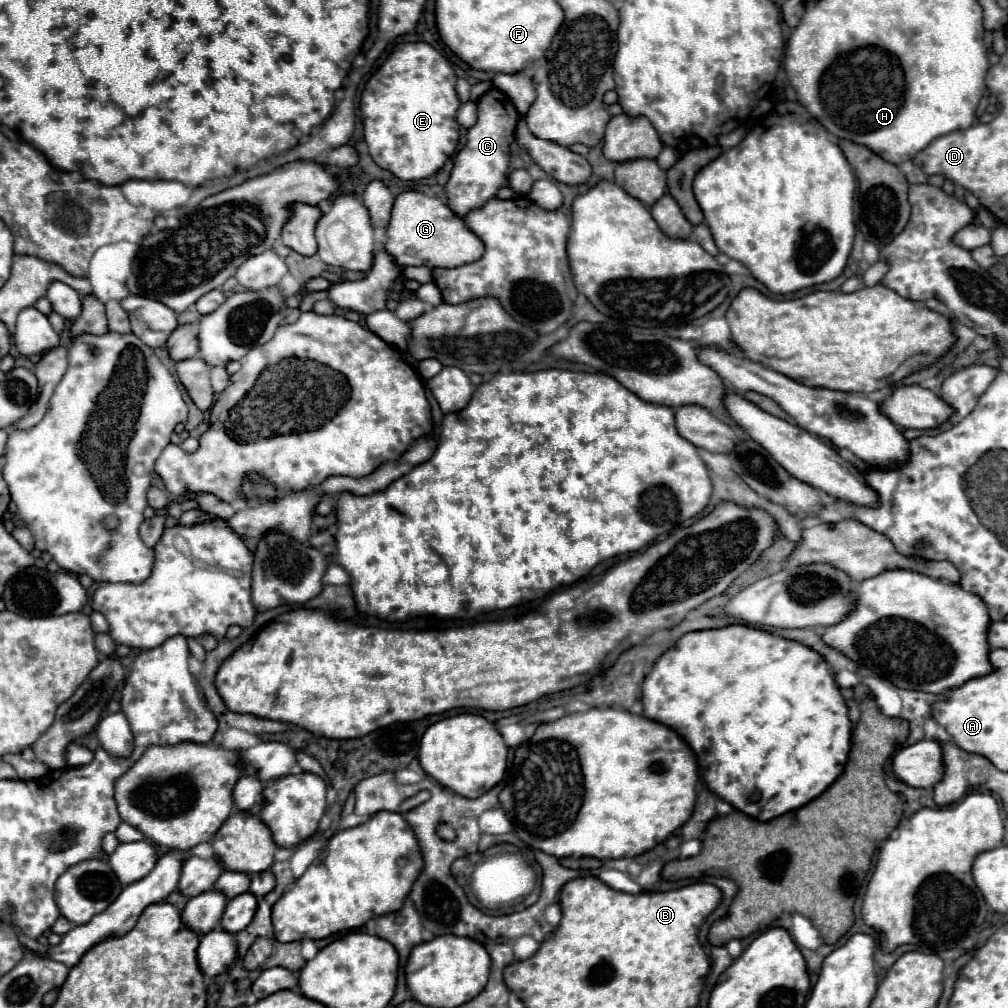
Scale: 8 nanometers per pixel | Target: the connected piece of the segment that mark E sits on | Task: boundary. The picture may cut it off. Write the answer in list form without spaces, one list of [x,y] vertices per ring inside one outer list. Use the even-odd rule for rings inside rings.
[[[403,42],[393,48],[389,58],[369,78],[361,92],[363,136],[371,158],[377,166],[391,170],[401,180],[423,180],[435,174],[455,152],[459,140],[459,124],[455,120],[459,98],[455,92],[457,76],[453,66],[427,42]]]

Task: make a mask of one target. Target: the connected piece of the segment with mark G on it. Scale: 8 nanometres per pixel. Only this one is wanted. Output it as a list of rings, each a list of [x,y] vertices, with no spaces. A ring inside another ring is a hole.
[[[417,190],[401,192],[395,198],[391,220],[387,226],[385,250],[393,262],[401,268],[405,266],[429,266],[429,268],[455,268],[471,264],[483,256],[483,242],[463,226],[451,208],[441,198],[425,196]],[[409,250],[413,254],[409,254]]]

